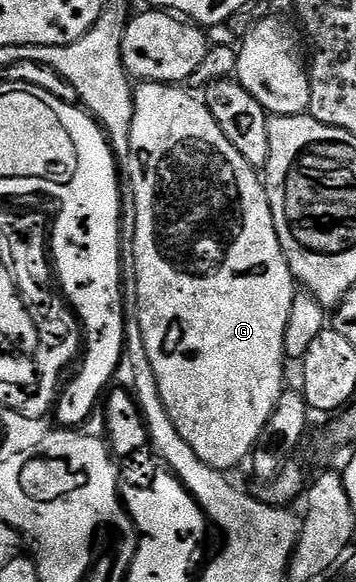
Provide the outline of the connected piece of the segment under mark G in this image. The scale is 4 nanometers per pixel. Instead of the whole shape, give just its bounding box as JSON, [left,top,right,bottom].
[129,81,296,471]

